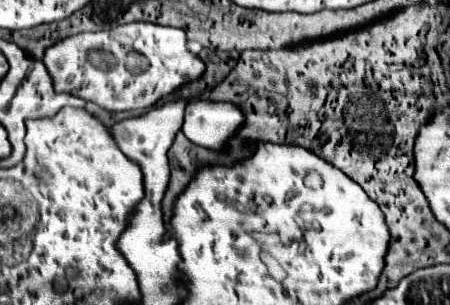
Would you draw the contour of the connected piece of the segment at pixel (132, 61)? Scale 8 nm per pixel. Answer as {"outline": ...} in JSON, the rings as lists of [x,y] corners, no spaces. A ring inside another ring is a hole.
{"outline":[[[127,23],[111,31],[73,35],[47,47],[43,63],[57,93],[71,93],[107,111],[149,109],[205,73],[203,61],[187,49],[185,33],[157,23]]]}

